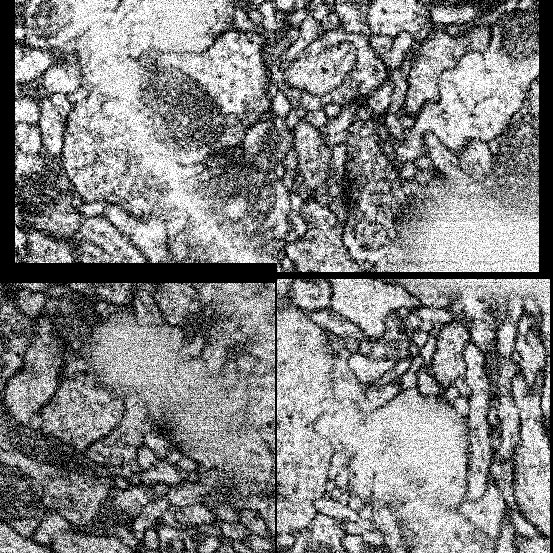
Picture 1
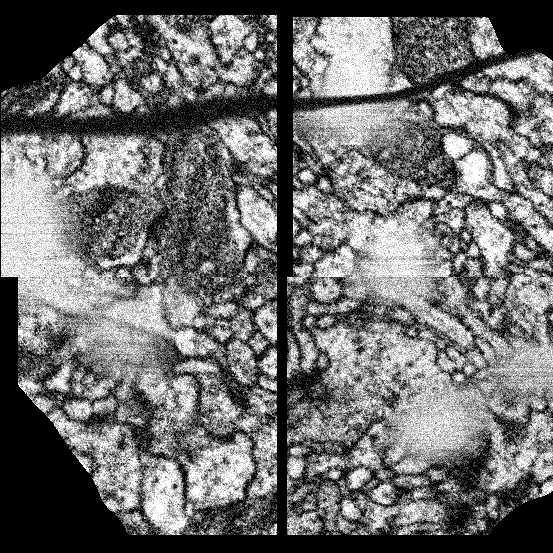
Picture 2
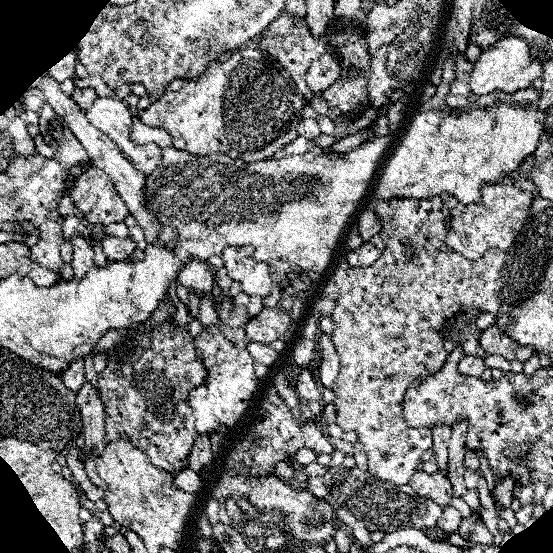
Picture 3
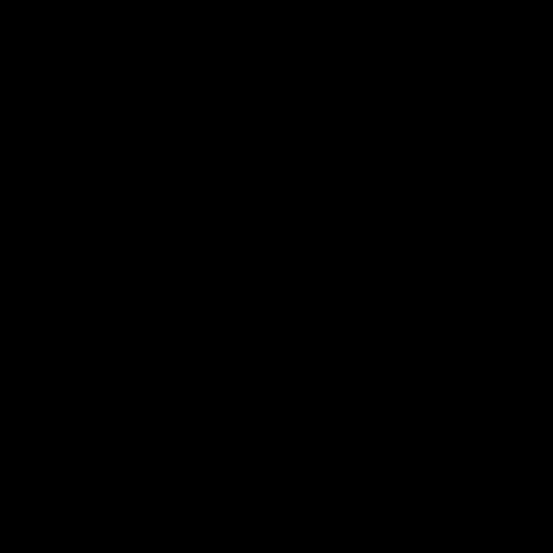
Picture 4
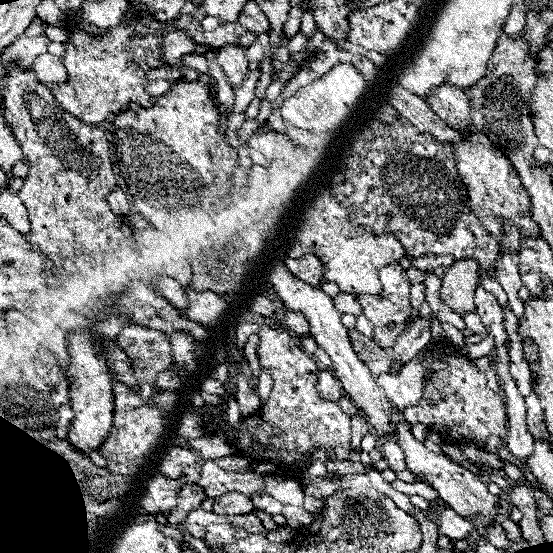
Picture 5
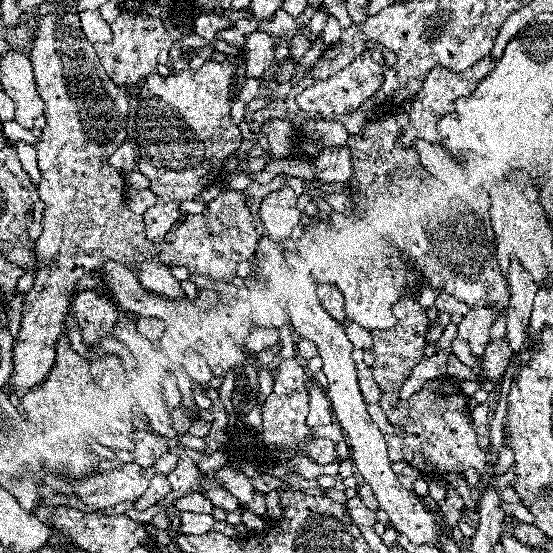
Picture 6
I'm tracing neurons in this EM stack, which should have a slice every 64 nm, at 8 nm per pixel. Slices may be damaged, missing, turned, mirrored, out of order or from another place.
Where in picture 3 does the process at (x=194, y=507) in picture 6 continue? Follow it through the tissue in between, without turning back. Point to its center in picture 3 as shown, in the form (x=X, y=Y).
(x=468, y=366)

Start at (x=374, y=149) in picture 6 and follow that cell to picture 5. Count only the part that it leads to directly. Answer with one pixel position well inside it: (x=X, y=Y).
(x=405, y=183)

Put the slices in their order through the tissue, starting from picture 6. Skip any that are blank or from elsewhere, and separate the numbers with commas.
6, 5, 1, 2, 3

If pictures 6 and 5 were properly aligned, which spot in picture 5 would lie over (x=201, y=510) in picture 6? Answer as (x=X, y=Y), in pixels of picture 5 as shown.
(x=239, y=514)

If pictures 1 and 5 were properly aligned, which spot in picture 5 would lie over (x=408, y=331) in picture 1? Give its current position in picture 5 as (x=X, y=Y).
(x=411, y=286)

